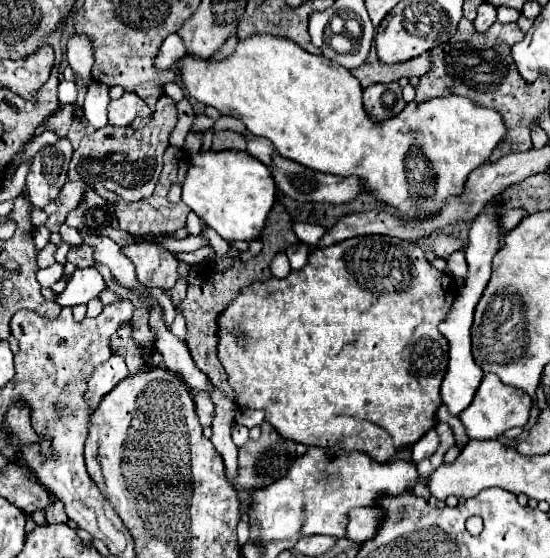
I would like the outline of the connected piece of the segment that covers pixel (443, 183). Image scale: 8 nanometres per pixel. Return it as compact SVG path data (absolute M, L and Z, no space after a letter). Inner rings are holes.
M252 36L248 40L240 40L234 54L224 60L208 62L202 58L184 56L180 70L182 82L192 98L214 106L222 114L240 118L250 132L268 138L280 156L324 174L344 178L356 176L378 202L392 206L400 216L410 220L438 216L448 198L462 196L468 174L488 162L492 150L508 136L508 128L500 112L454 94L426 102L412 100L398 116L384 122L374 122L362 104L360 82L344 66L328 60L322 54L310 54L292 40Z

